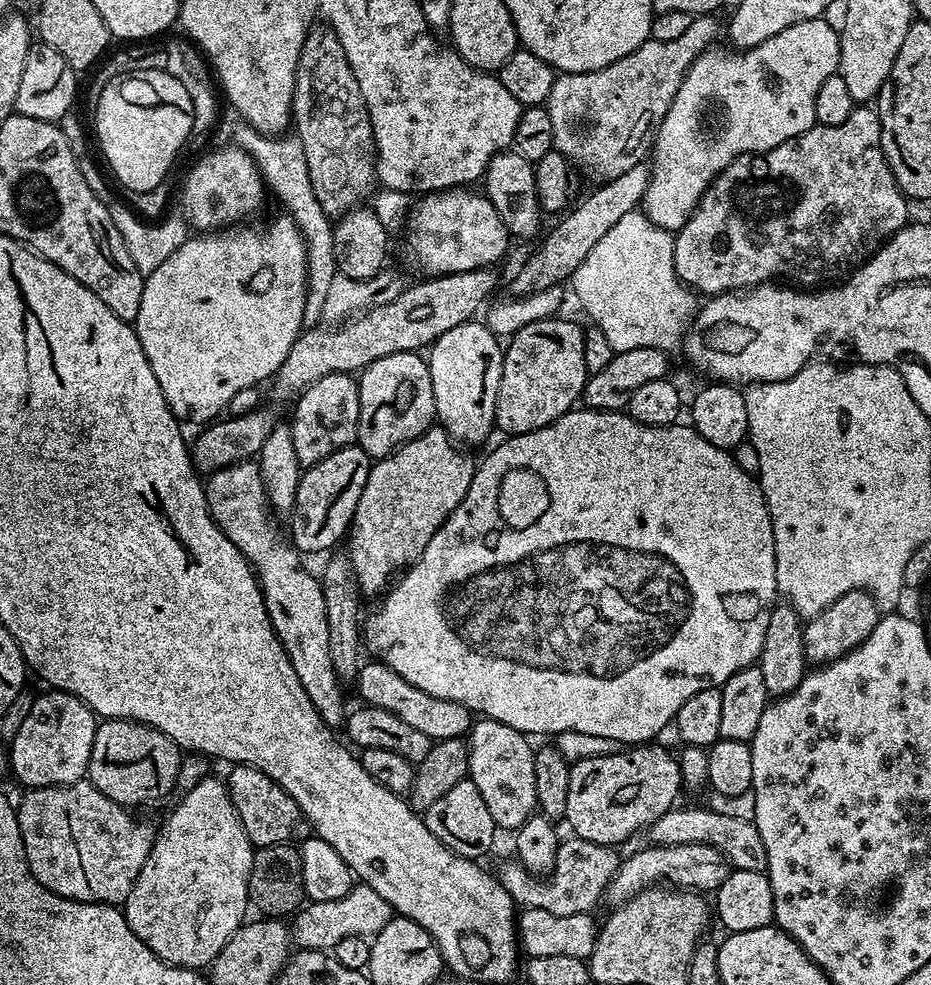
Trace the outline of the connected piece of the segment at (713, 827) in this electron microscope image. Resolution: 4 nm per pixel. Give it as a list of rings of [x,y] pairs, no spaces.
[[[701,806],[701,808],[673,807],[672,811],[662,814],[647,829],[653,845],[665,848],[666,846],[682,846],[683,844],[709,844],[714,846],[727,858],[733,869],[754,870],[755,872],[767,872],[766,846],[762,844],[762,834],[758,834],[755,823],[742,818],[730,818],[730,814],[718,814],[713,808]]]

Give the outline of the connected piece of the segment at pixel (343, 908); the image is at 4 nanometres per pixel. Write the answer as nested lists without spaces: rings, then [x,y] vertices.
[[[357,883],[350,890],[350,894],[346,894],[346,898],[334,898],[334,902],[313,900],[305,903],[291,917],[290,931],[297,949],[309,952],[328,952],[335,950],[338,942],[342,942],[342,938],[376,936],[382,930],[382,926],[386,926],[386,922],[392,920],[393,915],[390,902],[386,902],[386,898],[370,890],[370,886]]]

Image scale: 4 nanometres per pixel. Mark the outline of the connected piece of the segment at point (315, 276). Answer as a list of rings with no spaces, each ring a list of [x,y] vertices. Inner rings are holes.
[[[241,127],[235,143],[250,154],[250,158],[260,167],[260,175],[264,177],[267,187],[284,203],[283,211],[291,216],[298,230],[304,235],[304,245],[308,255],[308,297],[306,298],[305,329],[315,328],[321,323],[321,312],[329,293],[330,284],[338,275],[336,255],[334,254],[333,221],[323,212],[322,206],[314,196],[310,184],[309,167],[306,164],[305,150],[302,142],[294,134],[282,136],[262,136],[253,128]]]

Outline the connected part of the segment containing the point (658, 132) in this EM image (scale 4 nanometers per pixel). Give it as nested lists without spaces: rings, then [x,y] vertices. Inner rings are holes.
[[[821,18],[798,22],[794,26],[786,26],[786,30],[782,30],[782,34],[774,34],[774,38],[766,38],[766,42],[762,42],[753,48],[733,50],[731,47],[728,47],[728,49],[713,46],[705,50],[694,61],[690,70],[682,78],[682,86],[678,86],[678,94],[674,94],[674,102],[670,102],[670,110],[666,110],[666,114],[660,117],[658,127],[654,132],[654,139],[651,141],[651,144],[653,143],[652,160],[650,159],[651,176],[642,201],[642,211],[650,222],[654,222],[659,228],[665,228],[667,232],[675,233],[691,218],[692,211],[704,196],[704,191],[711,186],[712,181],[719,176],[722,170],[726,170],[726,166],[730,166],[730,162],[734,162],[739,156],[751,156],[768,152],[774,146],[792,140],[806,130],[816,127],[814,98],[818,98],[818,86],[822,86],[822,82],[826,82],[826,78],[837,75],[840,67],[840,34],[835,27],[831,28],[826,21],[827,19]]]

